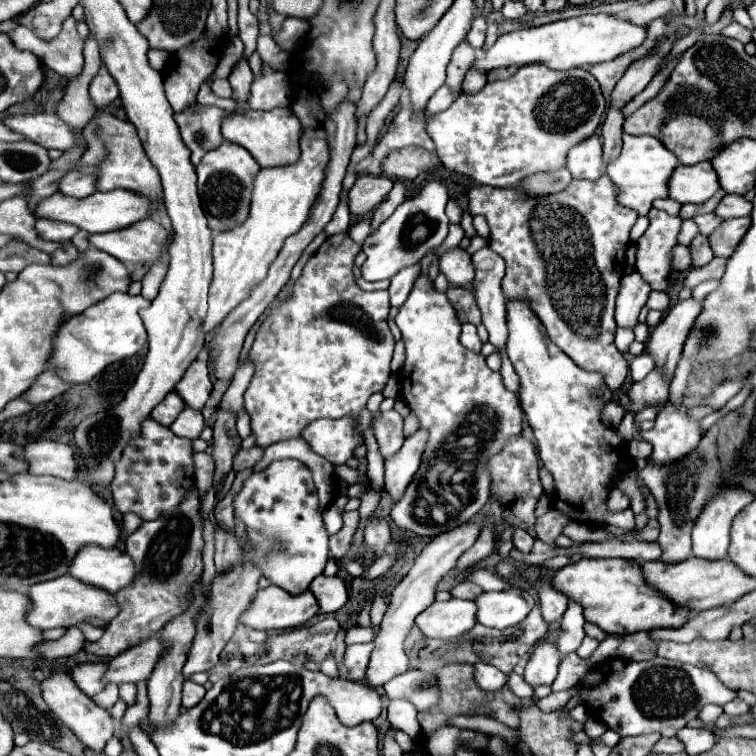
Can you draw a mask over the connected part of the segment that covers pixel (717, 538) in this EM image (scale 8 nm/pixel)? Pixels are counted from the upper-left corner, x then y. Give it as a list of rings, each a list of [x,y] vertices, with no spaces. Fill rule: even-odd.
[[[722,489],[700,513],[692,529],[692,555],[708,561],[722,561],[728,557],[730,523],[754,495],[742,489]]]

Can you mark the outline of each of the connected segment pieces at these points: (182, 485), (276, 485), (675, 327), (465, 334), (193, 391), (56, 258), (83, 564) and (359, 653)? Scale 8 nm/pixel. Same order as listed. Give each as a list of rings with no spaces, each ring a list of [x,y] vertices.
[[[146,419],[140,435],[130,441],[122,459],[116,463],[116,475],[112,481],[114,507],[120,513],[136,513],[142,521],[154,521],[172,511],[194,485],[192,453],[194,449],[190,439],[176,437],[168,427],[154,419]]]
[[[280,459],[272,461],[264,471],[254,471],[242,485],[240,493],[234,495],[234,517],[244,523],[246,537],[252,545],[252,561],[262,571],[262,575],[278,587],[284,587],[284,591],[298,595],[308,589],[312,579],[324,571],[326,559],[328,559],[328,533],[324,527],[320,501],[316,497],[316,487],[312,481],[312,475],[300,461],[296,459]]]
[[[690,297],[674,305],[666,317],[654,327],[648,339],[648,351],[656,359],[656,365],[664,369],[666,377],[672,379],[676,363],[682,355],[684,341],[702,311],[702,301]]]
[[[464,323],[464,325],[462,325],[460,341],[462,341],[462,345],[464,345],[466,349],[470,349],[470,351],[474,351],[474,353],[480,353],[478,345],[482,347],[482,341],[480,341],[480,337],[476,335],[476,327],[474,327],[474,325],[470,325],[470,323]]]
[[[196,359],[188,367],[184,377],[178,381],[176,393],[182,397],[186,407],[202,409],[206,399],[208,399],[208,395],[210,395],[210,391],[212,391],[212,381],[208,377],[206,361],[204,359]]]
[[[72,245],[72,247],[68,247],[68,249],[58,249],[58,251],[54,251],[54,253],[52,253],[52,263],[64,267],[64,265],[76,261],[76,257],[80,257],[80,253],[78,253],[76,247]]]
[[[84,545],[84,549],[76,553],[68,573],[78,577],[78,581],[96,585],[98,589],[108,589],[108,593],[116,593],[132,583],[136,569],[128,553],[120,547],[104,549],[100,545]]]
[[[358,643],[346,647],[344,661],[338,665],[338,677],[336,679],[348,679],[348,681],[364,681],[368,661],[372,655],[374,643]]]

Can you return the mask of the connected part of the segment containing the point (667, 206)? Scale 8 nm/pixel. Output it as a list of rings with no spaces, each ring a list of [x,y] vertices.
[[[656,199],[652,205],[656,209],[662,209],[666,213],[670,213],[670,215],[678,215],[680,213],[680,203],[676,203],[674,199]]]

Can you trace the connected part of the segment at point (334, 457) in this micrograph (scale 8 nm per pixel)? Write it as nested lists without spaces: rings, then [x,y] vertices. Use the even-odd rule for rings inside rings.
[[[352,417],[316,419],[302,431],[302,437],[312,451],[316,449],[318,455],[334,465],[346,463],[354,455],[354,449],[364,445],[364,437],[356,433]]]

